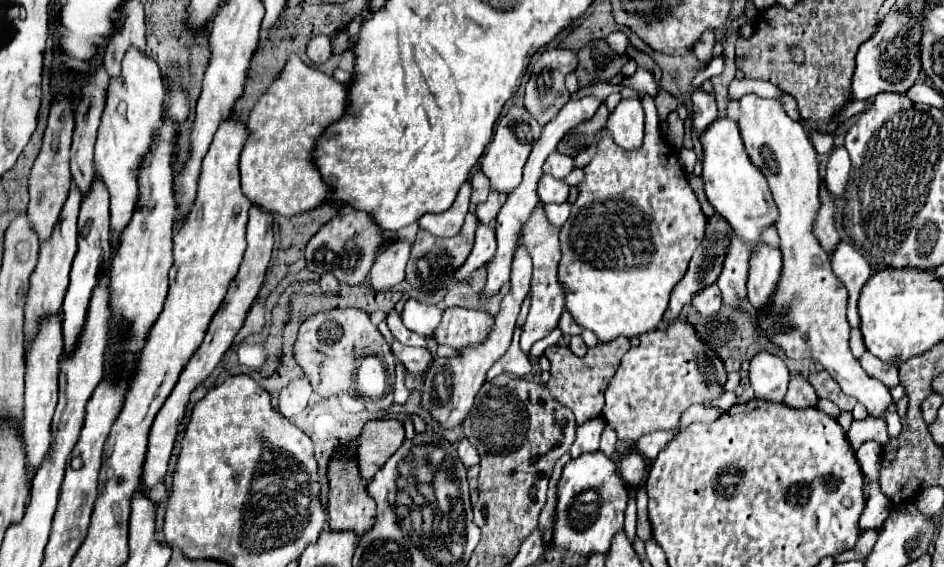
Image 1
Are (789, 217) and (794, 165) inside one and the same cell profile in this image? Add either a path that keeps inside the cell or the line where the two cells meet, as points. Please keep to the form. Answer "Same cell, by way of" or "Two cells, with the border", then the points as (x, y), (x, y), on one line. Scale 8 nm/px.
Same cell, by way of (797, 193)

